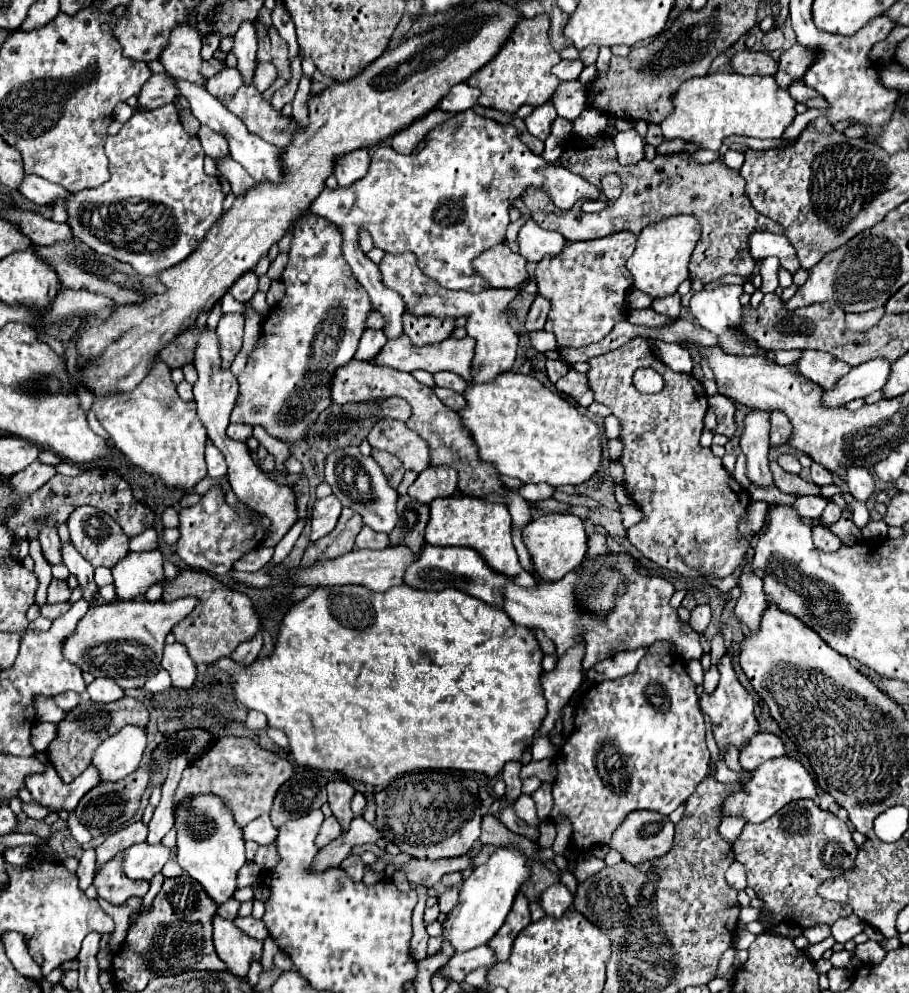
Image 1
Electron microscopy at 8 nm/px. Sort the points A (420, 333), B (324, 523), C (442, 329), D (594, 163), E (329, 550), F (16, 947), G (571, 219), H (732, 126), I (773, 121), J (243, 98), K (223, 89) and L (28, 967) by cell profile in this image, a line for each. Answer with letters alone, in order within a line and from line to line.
A C
B
D G
E
F L
H I
J
K

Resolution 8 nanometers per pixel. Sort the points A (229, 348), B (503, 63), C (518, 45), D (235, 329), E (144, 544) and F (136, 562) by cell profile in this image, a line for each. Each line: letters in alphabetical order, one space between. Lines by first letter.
A D
B C
E
F

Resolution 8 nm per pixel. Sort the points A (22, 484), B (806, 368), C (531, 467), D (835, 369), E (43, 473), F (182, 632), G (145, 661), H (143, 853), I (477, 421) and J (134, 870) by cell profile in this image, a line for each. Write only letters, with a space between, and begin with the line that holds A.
A E
B D
C I
F
G
H J

